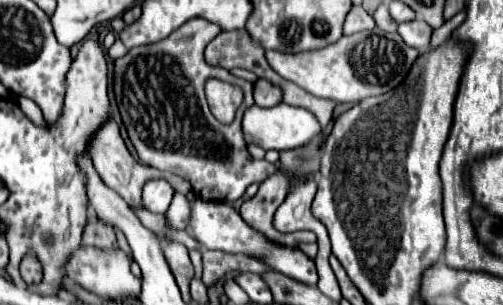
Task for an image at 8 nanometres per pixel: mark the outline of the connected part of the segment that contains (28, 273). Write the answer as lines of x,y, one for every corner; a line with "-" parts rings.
27,253
19,265
23,281
27,284
37,284
42,280
43,272
41,264
33,253

